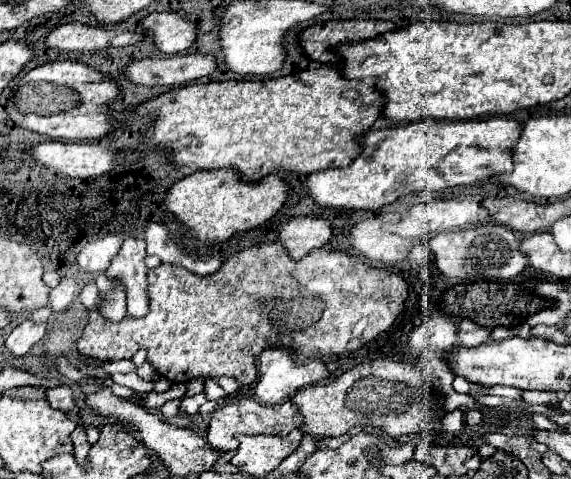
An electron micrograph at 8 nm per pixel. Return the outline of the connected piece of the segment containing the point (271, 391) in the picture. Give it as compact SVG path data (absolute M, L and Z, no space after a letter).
M268 348L258 356L258 384L254 388L256 398L266 404L266 406L274 406L280 404L284 400L288 400L292 394L296 394L298 390L306 388L306 386L314 386L324 382L326 378L330 378L330 372L326 368L326 364L322 360L308 360L308 362L300 362L296 358L292 358L292 354L288 350L282 348Z

